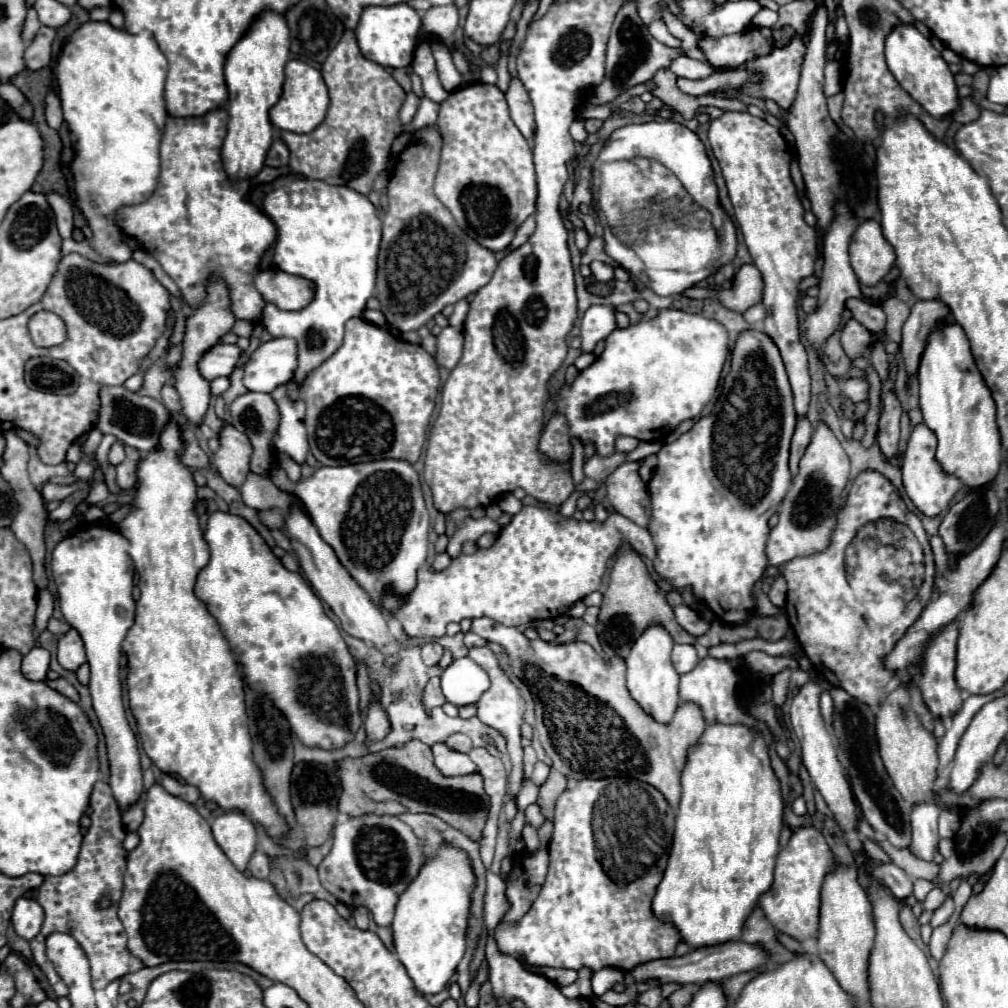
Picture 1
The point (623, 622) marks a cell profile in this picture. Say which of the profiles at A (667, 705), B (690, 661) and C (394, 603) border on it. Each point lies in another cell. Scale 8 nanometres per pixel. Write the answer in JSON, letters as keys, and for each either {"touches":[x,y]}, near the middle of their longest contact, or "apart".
{"A":{"touches":[647,627]},"B":{"touches":[684,643]},"C":{"touches":[631,545]}}

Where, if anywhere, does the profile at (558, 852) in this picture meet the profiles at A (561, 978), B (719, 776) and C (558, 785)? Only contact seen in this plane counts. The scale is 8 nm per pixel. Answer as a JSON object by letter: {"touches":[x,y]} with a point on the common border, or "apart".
{"A":{"touches":[553,967]},"B":{"touches":[661,880]},"C":{"touches":[555,803]}}

